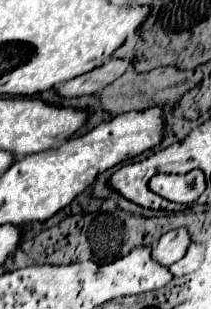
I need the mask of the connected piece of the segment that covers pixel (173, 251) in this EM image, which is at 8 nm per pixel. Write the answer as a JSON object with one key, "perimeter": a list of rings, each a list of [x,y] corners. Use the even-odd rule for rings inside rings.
{"perimeter":[[[178,227],[178,229],[172,229],[172,231],[168,231],[160,237],[160,241],[154,249],[154,255],[156,255],[156,259],[160,259],[160,263],[172,265],[172,263],[176,263],[178,259],[184,257],[188,245],[190,245],[188,229]]]}

